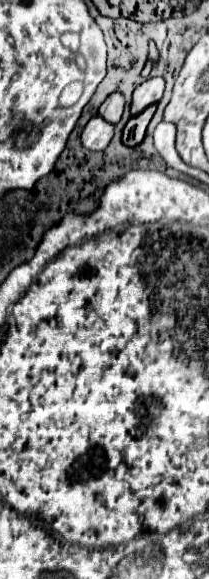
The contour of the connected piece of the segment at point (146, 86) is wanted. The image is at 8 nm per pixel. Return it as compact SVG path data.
M153 77L153 79L147 79L145 83L141 83L133 93L131 113L137 115L143 109L147 109L149 105L157 103L163 97L163 89L165 89L165 79L159 79L159 77Z

